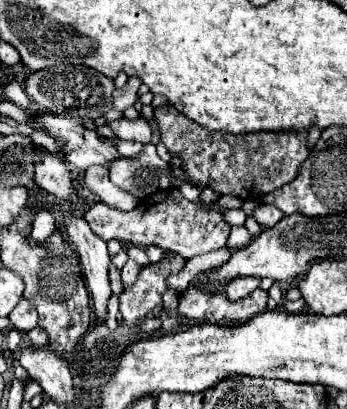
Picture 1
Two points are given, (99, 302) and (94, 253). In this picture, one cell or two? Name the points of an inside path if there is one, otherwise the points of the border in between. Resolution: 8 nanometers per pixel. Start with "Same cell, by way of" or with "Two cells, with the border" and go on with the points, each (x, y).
Same cell, by way of (98, 278)

